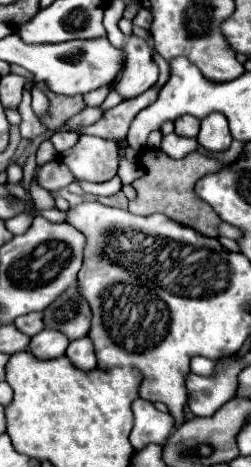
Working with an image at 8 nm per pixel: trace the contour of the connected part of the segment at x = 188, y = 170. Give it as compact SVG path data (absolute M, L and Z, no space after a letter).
M151 150L151 152L155 152L155 158L141 158L139 156L139 164L145 168L145 176L133 182L133 188L137 190L137 198L129 202L129 212L141 214L141 216L161 212L161 214L169 216L171 220L177 220L179 224L187 224L189 228L197 228L197 232L201 232L203 236L217 238L217 226L221 224L221 220L209 204L205 204L203 200L199 200L195 196L193 184L199 178L221 170L223 164L219 164L217 160L207 158L199 152L191 152L181 160L173 160L161 150Z

